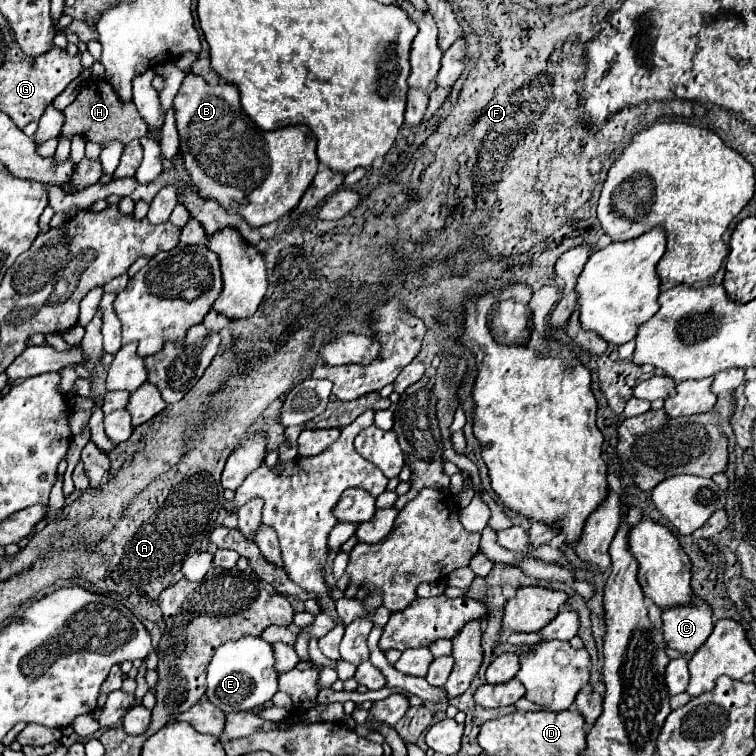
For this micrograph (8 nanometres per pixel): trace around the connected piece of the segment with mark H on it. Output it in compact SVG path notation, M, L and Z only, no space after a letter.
M91 80L87 86L83 86L77 98L73 100L73 104L69 104L63 110L63 114L65 114L65 124L61 134L67 140L81 136L85 142L95 142L101 148L105 148L113 140L127 144L147 134L147 122L139 116L139 110L135 108L135 104L131 104L131 100L121 100L115 88L107 80Z

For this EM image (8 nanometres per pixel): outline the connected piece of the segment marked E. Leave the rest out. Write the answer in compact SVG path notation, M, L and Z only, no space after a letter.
M247 636L225 642L209 662L207 698L225 714L261 706L269 702L275 692L277 692L277 684L275 684L275 668L273 668L273 650L271 644L261 638Z

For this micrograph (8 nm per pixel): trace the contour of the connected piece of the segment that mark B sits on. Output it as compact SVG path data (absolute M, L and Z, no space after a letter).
M187 72L175 100L173 100L183 166L191 176L191 182L197 186L197 192L203 200L215 200L227 212L243 216L251 228L261 228L271 224L285 214L289 214L301 200L303 192L309 188L313 176L317 174L317 156L315 156L315 136L307 126L285 126L279 130L259 130L255 122L243 112L239 88L231 82L219 82L211 86L203 76Z

